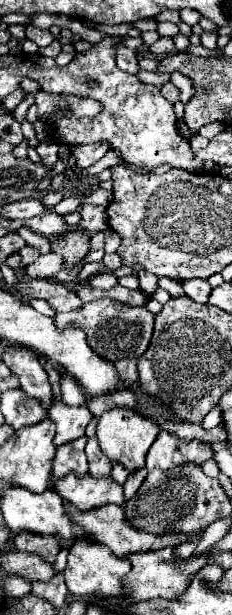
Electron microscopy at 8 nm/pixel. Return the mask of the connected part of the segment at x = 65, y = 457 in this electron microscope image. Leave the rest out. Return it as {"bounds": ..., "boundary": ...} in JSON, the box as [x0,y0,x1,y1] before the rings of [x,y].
{"bounds":[53,436,87,478],"boundary":[[[83,436],[81,440],[73,440],[73,442],[57,448],[55,460],[53,460],[53,478],[63,478],[71,472],[77,476],[87,474],[85,444],[87,444],[87,438]]]}

